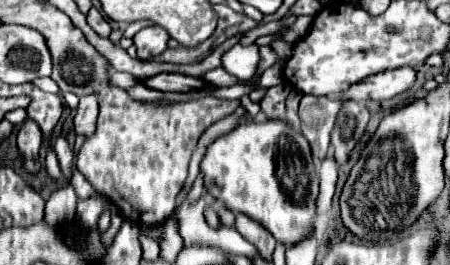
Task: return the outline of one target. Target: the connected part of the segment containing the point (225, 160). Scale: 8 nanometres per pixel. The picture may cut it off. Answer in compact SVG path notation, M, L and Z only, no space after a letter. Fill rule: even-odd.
M280 120L266 122L242 122L238 128L216 138L200 162L200 172L204 174L204 188L216 200L220 200L228 210L242 212L258 220L272 236L282 244L294 244L312 230L314 222L314 202L318 194L318 176L314 172L314 162L310 156L310 146L306 138L292 126Z

